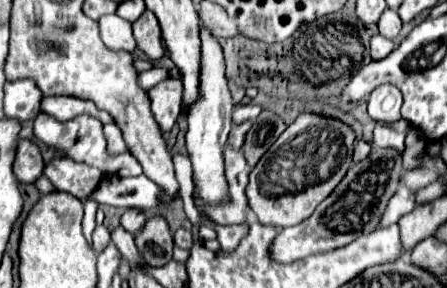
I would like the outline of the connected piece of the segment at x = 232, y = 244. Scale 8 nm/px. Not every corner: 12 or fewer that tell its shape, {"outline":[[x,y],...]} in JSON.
{"outline":[[199,214],[203,225],[216,231],[223,251],[233,251],[249,231],[247,222],[222,226]]}

